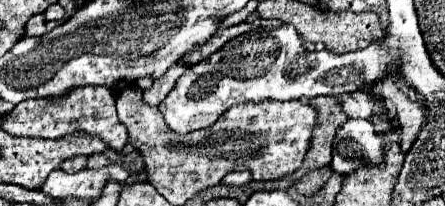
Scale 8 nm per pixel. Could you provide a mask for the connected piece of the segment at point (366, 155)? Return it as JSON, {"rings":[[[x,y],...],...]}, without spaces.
{"rings":[[[349,119],[345,125],[337,129],[335,143],[345,141],[345,155],[333,157],[331,167],[339,175],[347,175],[363,165],[381,163],[383,147],[381,137],[375,133],[371,121],[367,119]]]}

